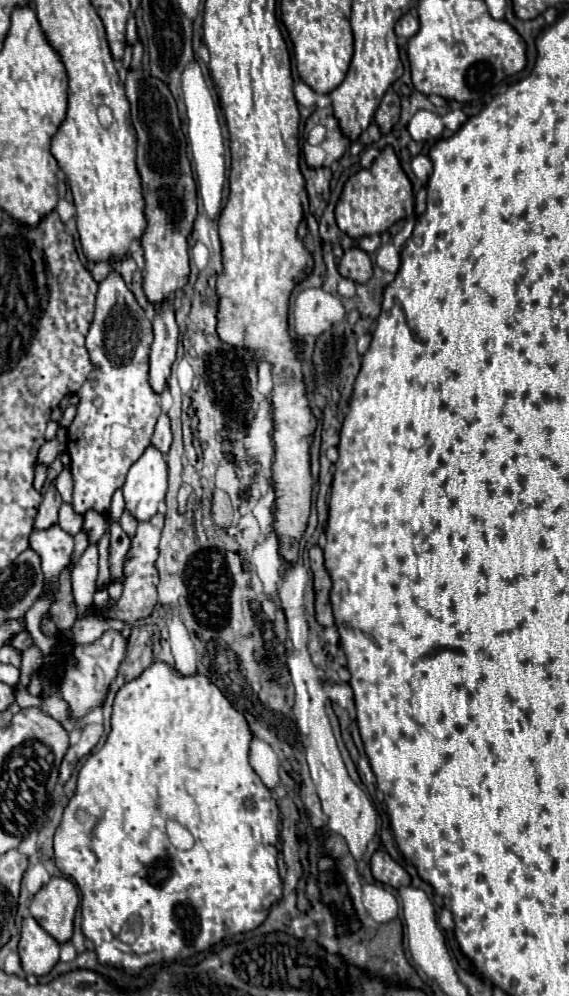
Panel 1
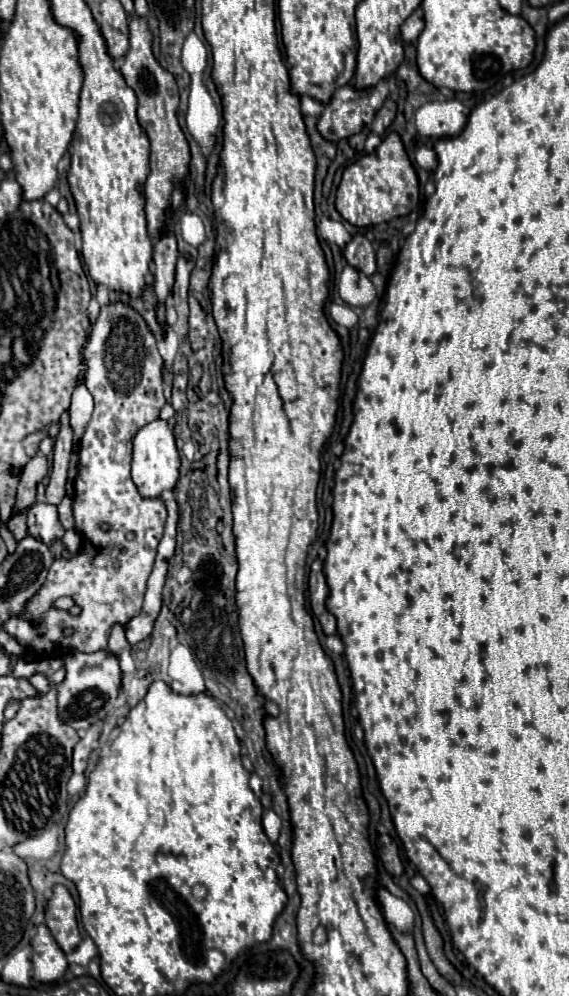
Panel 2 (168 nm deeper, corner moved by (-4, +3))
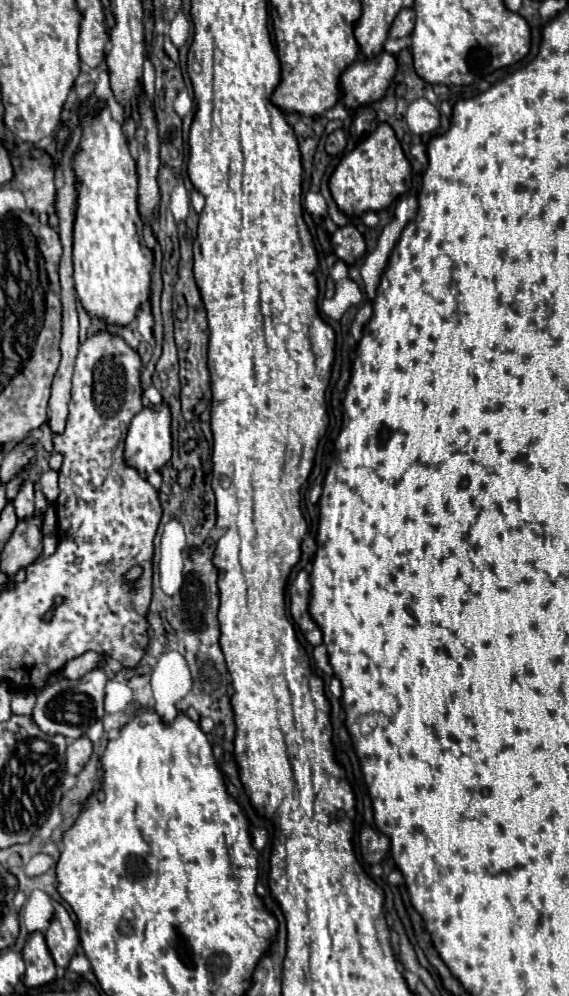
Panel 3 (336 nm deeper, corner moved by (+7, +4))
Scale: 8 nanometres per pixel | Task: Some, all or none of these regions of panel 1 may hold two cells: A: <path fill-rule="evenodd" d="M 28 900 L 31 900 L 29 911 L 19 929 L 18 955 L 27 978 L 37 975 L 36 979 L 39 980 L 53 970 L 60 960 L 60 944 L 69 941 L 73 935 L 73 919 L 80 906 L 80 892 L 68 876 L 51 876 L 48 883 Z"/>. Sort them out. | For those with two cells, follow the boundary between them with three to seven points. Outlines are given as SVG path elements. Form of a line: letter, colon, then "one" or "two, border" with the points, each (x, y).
A: two, border (27, 914), (31, 915), (59, 944)

